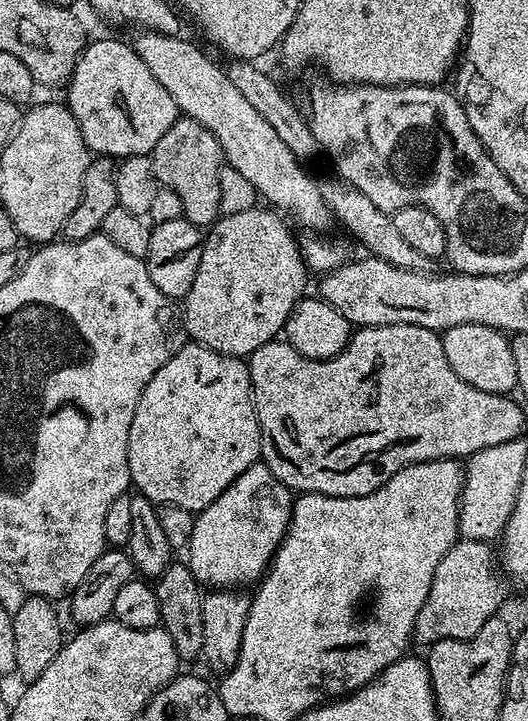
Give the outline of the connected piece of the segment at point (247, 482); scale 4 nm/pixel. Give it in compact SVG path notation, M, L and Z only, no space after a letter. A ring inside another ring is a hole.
M263 462L251 464L242 475L234 478L206 510L195 513L196 521L194 530L190 534L190 542L186 549L186 563L194 574L194 578L200 581L201 585L211 586L216 590L236 590L241 586L255 585L268 571L273 556L276 555L276 548L288 528L288 522L292 517L293 493Z

